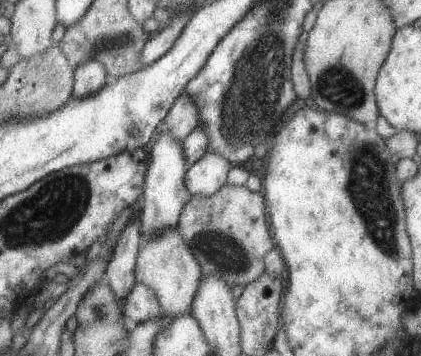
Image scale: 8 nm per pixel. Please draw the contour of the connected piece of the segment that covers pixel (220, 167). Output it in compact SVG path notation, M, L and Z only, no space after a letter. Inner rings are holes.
M204 153L186 171L185 186L191 196L211 196L226 184L231 163L216 154Z

